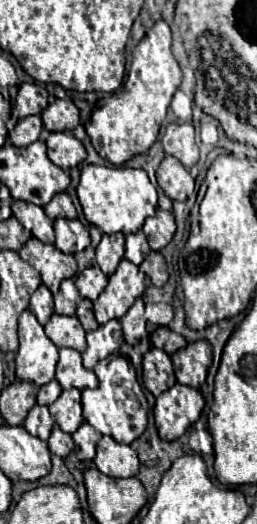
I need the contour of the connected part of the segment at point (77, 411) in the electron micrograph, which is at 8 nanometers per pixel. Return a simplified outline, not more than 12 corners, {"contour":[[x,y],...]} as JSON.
{"contour":[[63,390],[49,406],[59,428],[73,434],[81,422],[81,390]]}

